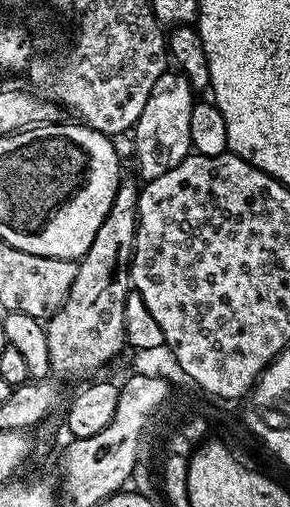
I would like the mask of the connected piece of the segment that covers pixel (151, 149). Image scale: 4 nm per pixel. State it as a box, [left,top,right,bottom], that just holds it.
[133,73,194,181]

